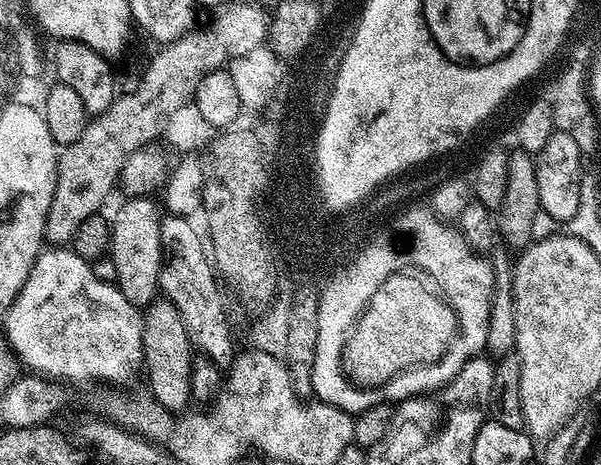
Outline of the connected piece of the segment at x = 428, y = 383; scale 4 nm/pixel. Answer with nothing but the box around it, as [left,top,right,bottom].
[381,220,497,403]

